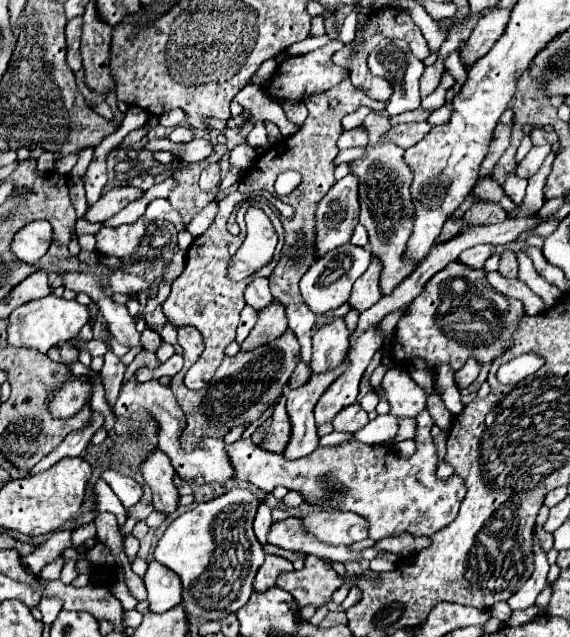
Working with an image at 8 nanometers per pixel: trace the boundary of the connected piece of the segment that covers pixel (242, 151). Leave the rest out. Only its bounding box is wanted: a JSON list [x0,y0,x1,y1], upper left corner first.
[229,144,257,170]

